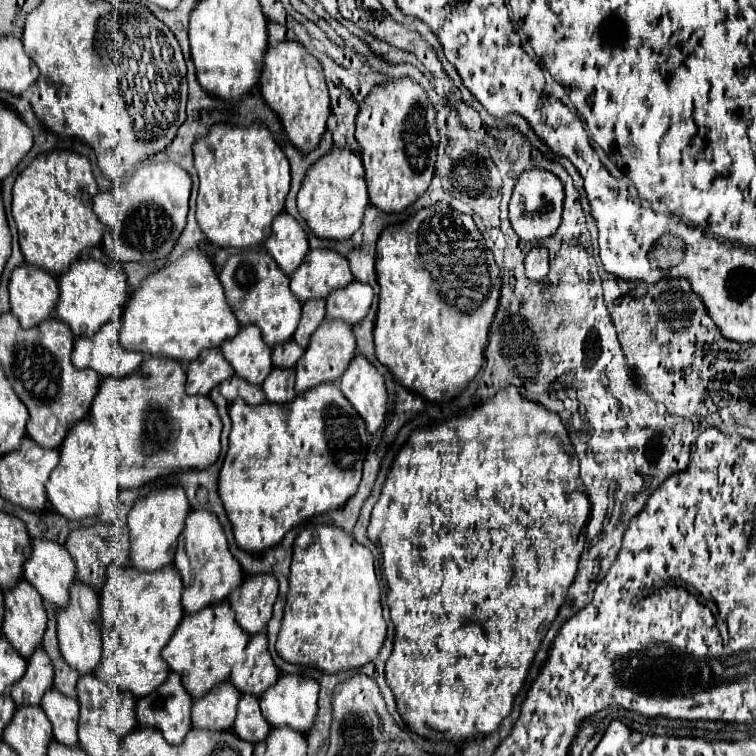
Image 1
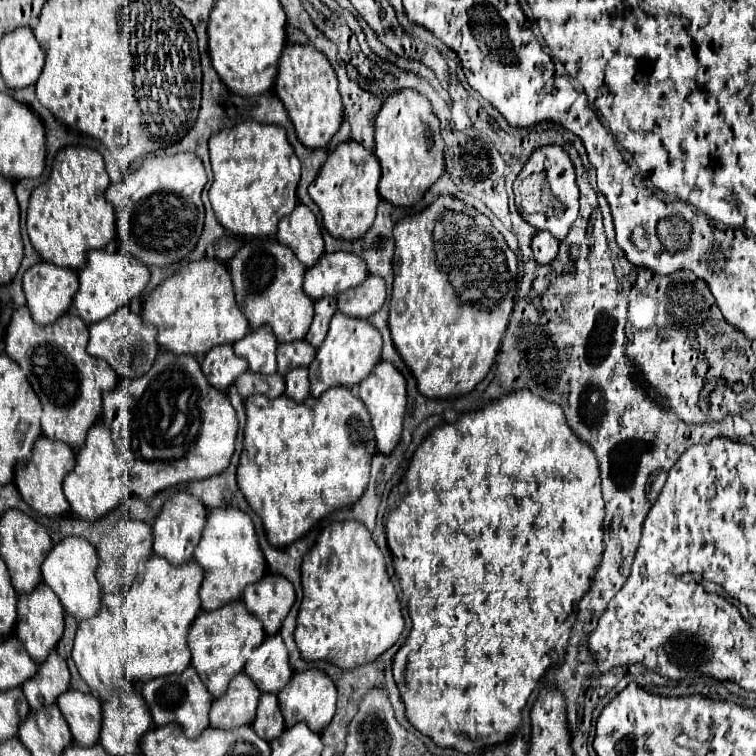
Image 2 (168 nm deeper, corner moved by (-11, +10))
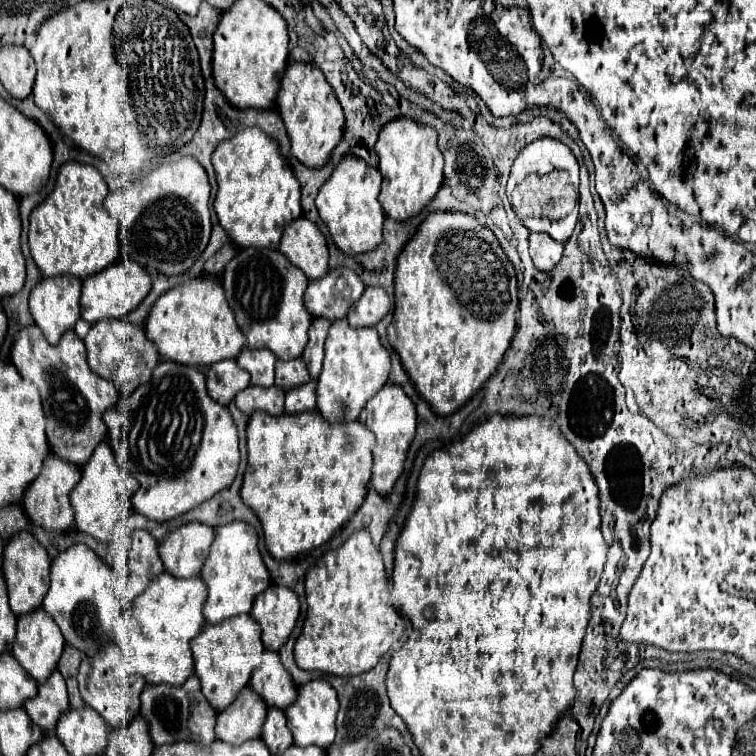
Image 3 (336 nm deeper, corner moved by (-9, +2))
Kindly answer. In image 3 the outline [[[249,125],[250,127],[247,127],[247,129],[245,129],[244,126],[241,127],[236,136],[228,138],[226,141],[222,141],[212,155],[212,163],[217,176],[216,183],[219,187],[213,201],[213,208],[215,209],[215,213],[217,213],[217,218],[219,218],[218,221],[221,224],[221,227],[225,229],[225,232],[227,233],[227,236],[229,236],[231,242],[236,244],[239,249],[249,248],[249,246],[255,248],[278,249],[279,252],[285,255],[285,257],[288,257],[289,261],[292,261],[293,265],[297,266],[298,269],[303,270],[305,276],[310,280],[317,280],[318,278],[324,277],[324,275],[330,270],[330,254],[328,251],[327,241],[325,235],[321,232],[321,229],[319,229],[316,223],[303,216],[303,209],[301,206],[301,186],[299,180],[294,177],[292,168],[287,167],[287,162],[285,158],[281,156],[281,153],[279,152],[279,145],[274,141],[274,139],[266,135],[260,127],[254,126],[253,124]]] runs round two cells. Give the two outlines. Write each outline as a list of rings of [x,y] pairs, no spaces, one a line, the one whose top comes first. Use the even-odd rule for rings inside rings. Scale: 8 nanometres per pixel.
[[[249,125],[247,129],[241,127],[236,136],[222,141],[212,155],[217,176],[216,183],[219,187],[213,201],[213,208],[221,227],[239,249],[249,246],[278,249],[285,227],[303,216],[301,186],[299,180],[294,177],[292,168],[287,167],[287,162],[281,156],[279,145],[274,139],[266,135],[260,127]]]
[[[304,216],[285,227],[278,250],[310,280],[324,277],[330,270],[325,235],[314,221]]]

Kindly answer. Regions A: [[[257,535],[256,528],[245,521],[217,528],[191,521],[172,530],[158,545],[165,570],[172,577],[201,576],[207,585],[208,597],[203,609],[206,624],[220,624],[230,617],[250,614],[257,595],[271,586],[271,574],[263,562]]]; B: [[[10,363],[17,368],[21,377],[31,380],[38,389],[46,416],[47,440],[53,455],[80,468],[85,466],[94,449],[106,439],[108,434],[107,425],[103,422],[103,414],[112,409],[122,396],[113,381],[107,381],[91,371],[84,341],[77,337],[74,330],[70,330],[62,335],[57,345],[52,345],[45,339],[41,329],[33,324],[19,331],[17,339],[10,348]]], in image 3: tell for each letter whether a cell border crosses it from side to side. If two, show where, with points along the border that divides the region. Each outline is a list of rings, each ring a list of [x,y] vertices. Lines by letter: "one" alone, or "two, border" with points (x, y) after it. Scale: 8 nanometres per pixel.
A: two, border (214, 528), (214, 539), (202, 564), (200, 575)
B: one

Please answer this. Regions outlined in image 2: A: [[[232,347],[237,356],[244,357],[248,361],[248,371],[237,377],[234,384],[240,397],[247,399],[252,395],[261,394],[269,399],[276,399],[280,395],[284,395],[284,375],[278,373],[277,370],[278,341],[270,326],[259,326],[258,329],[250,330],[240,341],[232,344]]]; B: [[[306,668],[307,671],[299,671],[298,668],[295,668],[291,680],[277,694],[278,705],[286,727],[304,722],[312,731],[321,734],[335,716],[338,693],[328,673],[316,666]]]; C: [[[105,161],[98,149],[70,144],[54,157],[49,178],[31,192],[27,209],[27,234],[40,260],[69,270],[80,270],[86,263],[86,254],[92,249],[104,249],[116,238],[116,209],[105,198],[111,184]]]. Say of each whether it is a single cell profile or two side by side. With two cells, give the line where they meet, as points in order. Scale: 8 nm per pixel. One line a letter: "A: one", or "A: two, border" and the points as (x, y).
A: two, border (248, 370), (265, 374), (277, 372)
B: one
C: one

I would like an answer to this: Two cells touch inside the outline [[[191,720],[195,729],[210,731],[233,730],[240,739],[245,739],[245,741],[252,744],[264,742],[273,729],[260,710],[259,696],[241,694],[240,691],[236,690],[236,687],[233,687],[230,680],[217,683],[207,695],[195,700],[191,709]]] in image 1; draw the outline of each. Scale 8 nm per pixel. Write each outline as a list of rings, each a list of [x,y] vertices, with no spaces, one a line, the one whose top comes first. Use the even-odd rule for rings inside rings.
[[[230,680],[217,683],[212,690],[193,703],[191,720],[193,728],[210,731],[233,730],[241,692]]]
[[[241,694],[233,732],[249,743],[261,743],[272,730],[268,720],[260,710],[259,696]]]

